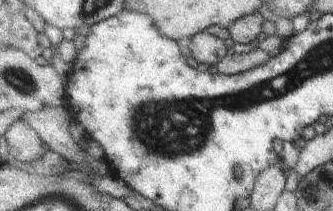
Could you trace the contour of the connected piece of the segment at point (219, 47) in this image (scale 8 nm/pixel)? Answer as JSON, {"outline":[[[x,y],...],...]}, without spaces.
{"outline":[[[206,30],[191,38],[188,48],[198,63],[206,63],[208,66],[217,66],[231,52],[223,39],[208,33]]]}

